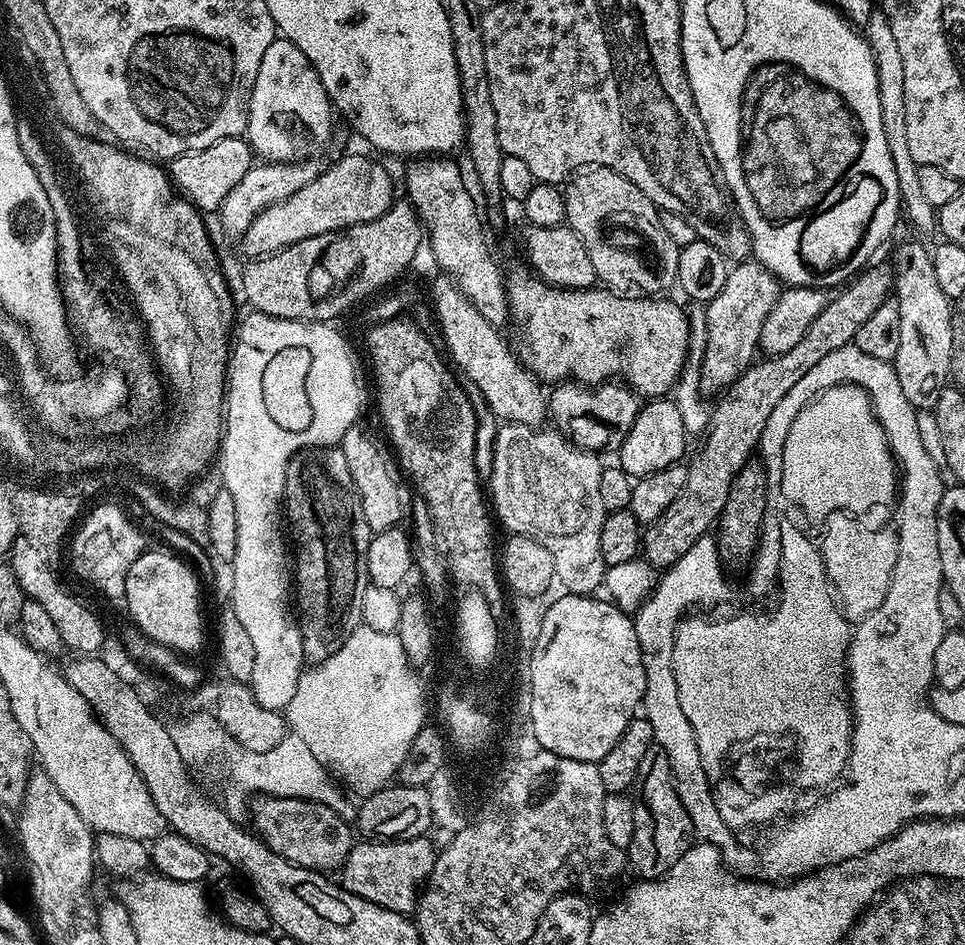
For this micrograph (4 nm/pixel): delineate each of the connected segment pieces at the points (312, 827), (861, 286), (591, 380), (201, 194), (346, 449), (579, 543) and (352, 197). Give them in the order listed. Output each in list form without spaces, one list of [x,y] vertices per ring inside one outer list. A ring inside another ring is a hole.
[[[264,796],[256,802],[250,808],[251,827],[264,844],[274,850],[274,854],[286,858],[289,864],[297,864],[315,872],[332,874],[335,868],[336,871],[343,869],[354,843],[349,821],[317,801]]]
[[[871,268],[861,271],[843,289],[845,292],[841,296],[833,295],[829,299],[822,314],[808,327],[806,334],[793,348],[786,350],[780,356],[770,356],[753,363],[752,367],[744,371],[732,383],[731,388],[719,397],[719,399],[721,398],[720,405],[717,408],[715,406],[711,411],[711,423],[703,437],[703,439],[705,438],[704,445],[697,450],[692,464],[687,465],[686,486],[682,490],[682,494],[678,494],[678,498],[674,498],[674,502],[670,502],[670,506],[666,506],[666,511],[653,524],[647,525],[643,529],[642,556],[651,564],[652,568],[667,570],[671,564],[678,562],[687,554],[690,546],[703,541],[704,535],[707,532],[709,535],[713,531],[716,521],[722,514],[722,506],[726,506],[726,498],[730,494],[730,486],[734,482],[738,470],[742,470],[745,464],[753,459],[754,453],[757,451],[762,438],[762,430],[766,430],[766,418],[770,418],[774,406],[778,406],[778,402],[782,402],[782,398],[786,398],[786,394],[798,382],[798,378],[802,378],[802,374],[806,374],[812,367],[818,366],[818,362],[822,362],[822,358],[826,358],[826,354],[834,354],[834,350],[849,347],[856,339],[858,326],[862,326],[862,322],[866,322],[866,318],[870,318],[870,314],[874,314],[874,310],[878,310],[878,306],[882,306],[882,302],[889,299],[890,289],[894,284],[893,277],[889,273],[887,276],[880,268]]]
[[[524,266],[507,273],[506,287],[511,323],[520,324],[518,355],[524,367],[541,382],[564,382],[571,378],[585,386],[603,384],[606,382],[606,374],[614,378],[614,370],[618,370],[620,360],[624,360],[630,362],[630,379],[626,383],[637,396],[664,398],[675,389],[689,363],[689,313],[680,309],[674,301],[664,300],[668,298],[632,298],[625,306],[618,306],[621,297],[603,286],[554,288]],[[616,336],[618,346],[622,344],[622,352],[618,352],[618,360],[608,360]]]
[[[239,136],[222,138],[197,152],[187,152],[176,157],[170,164],[170,179],[201,213],[215,213],[223,204],[226,194],[242,182],[242,177],[254,167],[254,153],[247,139]]]
[[[354,426],[346,430],[338,447],[346,457],[350,478],[354,478],[354,487],[360,499],[362,514],[366,518],[366,526],[370,526],[375,534],[405,523],[403,520],[407,518],[412,500],[414,501],[414,489],[400,469],[391,447],[383,439],[375,440],[366,429],[360,427]]]
[[[507,422],[499,425],[500,429],[496,432],[496,449],[492,452],[492,492],[490,488],[490,504],[494,509],[494,516],[497,521],[501,520],[509,529],[509,533],[517,536],[529,536],[534,538],[542,546],[546,546],[546,550],[550,550],[550,558],[554,558],[554,570],[556,571],[556,580],[561,584],[563,591],[568,594],[577,596],[587,596],[595,593],[604,583],[604,574],[606,565],[602,558],[602,526],[606,510],[602,506],[602,493],[598,490],[598,482],[600,481],[601,461],[596,460],[597,457],[593,453],[584,451],[583,448],[577,448],[575,444],[566,439],[561,432],[553,430],[548,426],[539,428],[531,428],[525,424],[509,424]]]
[[[344,156],[337,164],[332,164],[321,171],[318,178],[314,178],[306,186],[302,186],[294,194],[290,194],[285,200],[279,200],[271,204],[269,208],[263,208],[250,222],[242,233],[244,239],[244,252],[248,258],[269,256],[280,248],[290,246],[294,242],[302,242],[311,236],[321,236],[327,232],[338,232],[347,229],[353,224],[365,224],[376,220],[394,203],[392,197],[392,180],[388,172],[376,160],[368,156]]]

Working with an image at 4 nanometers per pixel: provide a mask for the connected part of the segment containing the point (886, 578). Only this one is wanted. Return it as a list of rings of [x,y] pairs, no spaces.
[[[876,506],[870,518],[850,516],[846,512],[832,514],[826,530],[818,530],[818,547],[824,555],[824,569],[838,597],[839,607],[849,621],[865,620],[886,598],[898,558],[900,533],[894,523],[894,513],[886,506]]]

